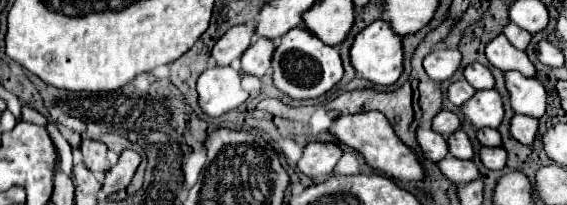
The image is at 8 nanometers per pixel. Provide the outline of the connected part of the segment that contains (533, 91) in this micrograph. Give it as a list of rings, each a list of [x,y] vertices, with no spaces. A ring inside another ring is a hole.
[[[505,72],[505,84],[511,94],[511,108],[515,114],[541,118],[545,114],[547,94],[537,78],[525,78],[517,72]]]

